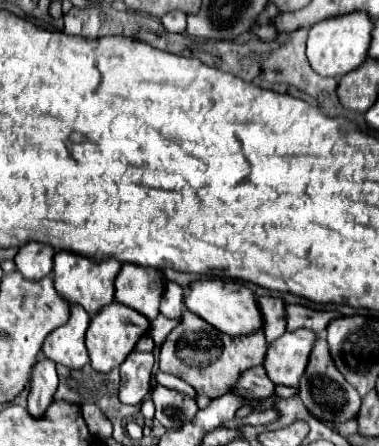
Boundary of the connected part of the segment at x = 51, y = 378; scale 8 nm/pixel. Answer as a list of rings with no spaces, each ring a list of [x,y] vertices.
[[[40,357],[32,367],[32,377],[30,377],[30,395],[28,395],[30,415],[40,417],[48,409],[56,387],[58,387],[56,363],[46,357]]]

